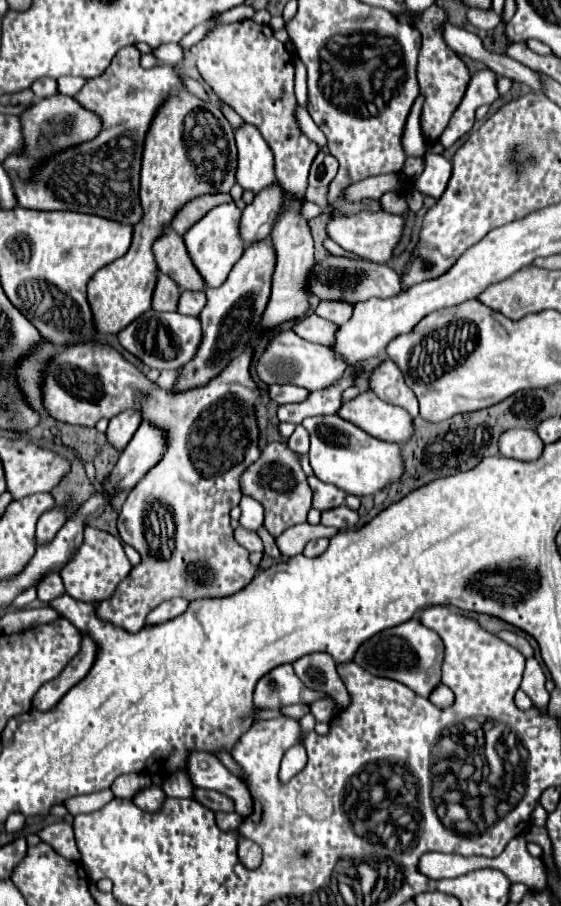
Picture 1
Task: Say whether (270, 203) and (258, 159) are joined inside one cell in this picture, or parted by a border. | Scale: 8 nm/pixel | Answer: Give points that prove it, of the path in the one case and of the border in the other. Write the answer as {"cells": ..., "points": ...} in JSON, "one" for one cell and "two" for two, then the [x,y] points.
{"cells":"two","points":[[254,195],[259,195],[262,190],[265,190],[265,188],[269,188],[270,186],[273,186],[275,183],[278,182]]}

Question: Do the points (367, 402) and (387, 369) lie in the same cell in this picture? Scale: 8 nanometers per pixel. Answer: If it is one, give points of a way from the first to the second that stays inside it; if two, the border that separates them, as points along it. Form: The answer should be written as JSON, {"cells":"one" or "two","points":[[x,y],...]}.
{"cells":"two","points":[[369,391],[376,394],[381,400],[393,404],[393,406],[400,406],[404,411],[408,412],[412,419]]}

